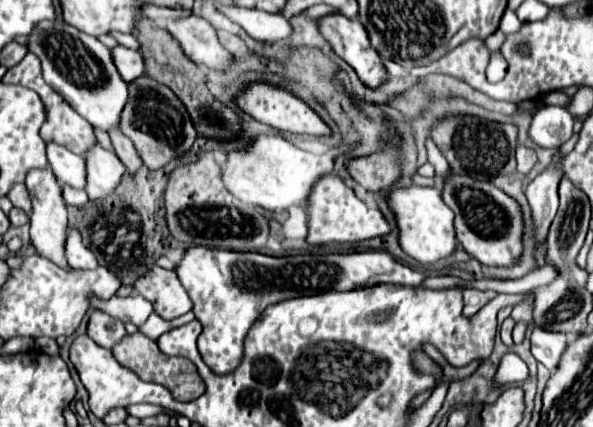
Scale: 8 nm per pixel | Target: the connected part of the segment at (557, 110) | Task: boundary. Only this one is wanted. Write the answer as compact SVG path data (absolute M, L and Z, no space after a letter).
M545 106L535 112L527 136L539 148L559 148L571 138L573 124L573 116L563 106Z

